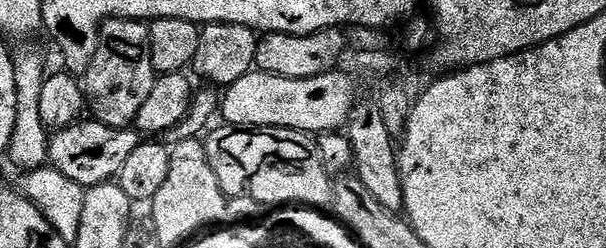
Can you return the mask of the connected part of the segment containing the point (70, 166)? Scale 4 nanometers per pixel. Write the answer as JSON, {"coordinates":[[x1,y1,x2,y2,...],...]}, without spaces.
{"coordinates":[[82,120,56,131,50,137,48,165,63,172,63,176,75,180,75,184,86,188,98,186,100,182,116,179,127,156,131,156,131,152,135,152,142,141,142,135,136,129,116,130,102,122]]}

